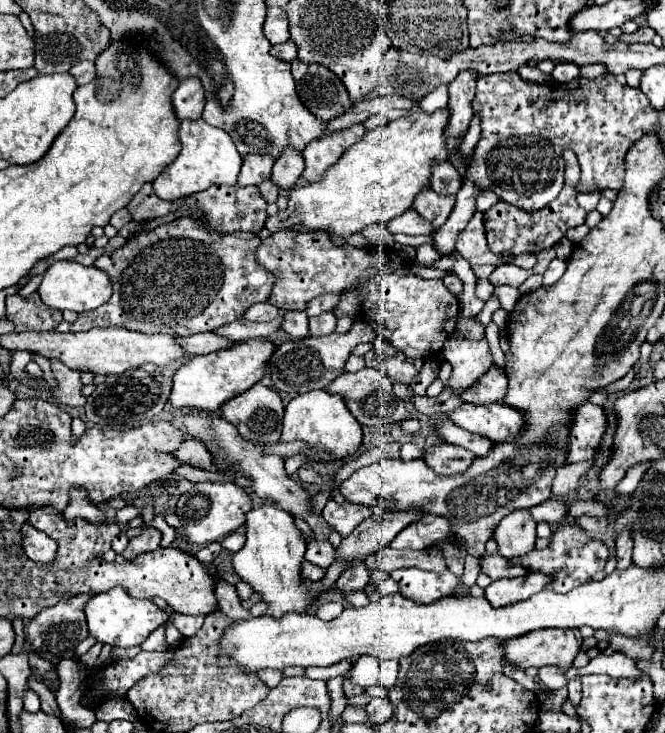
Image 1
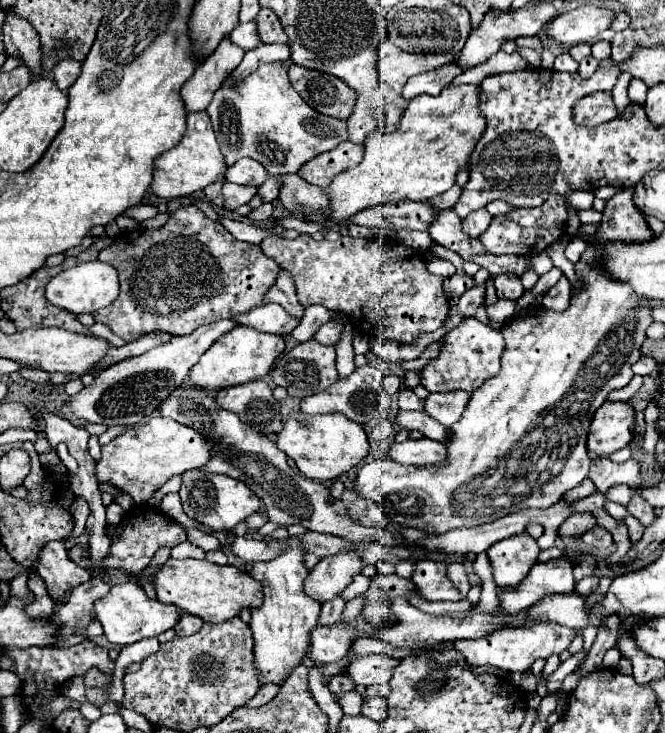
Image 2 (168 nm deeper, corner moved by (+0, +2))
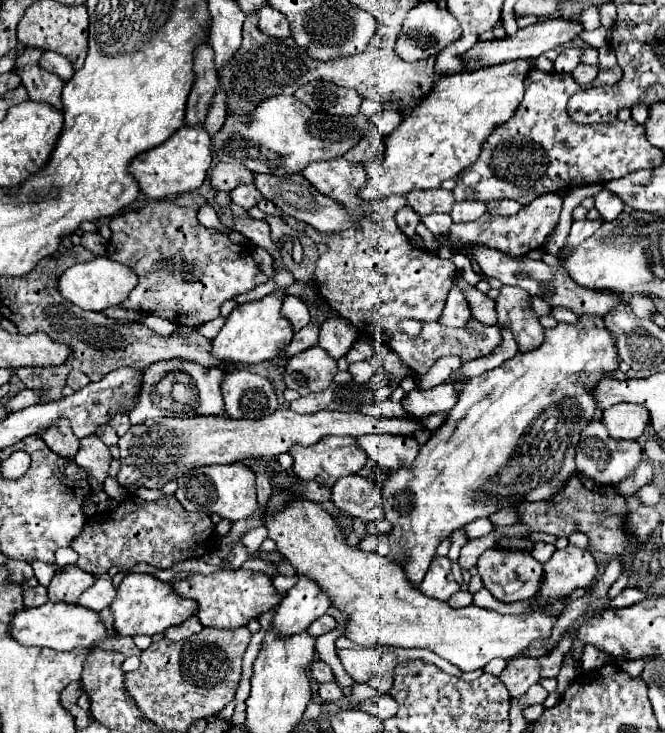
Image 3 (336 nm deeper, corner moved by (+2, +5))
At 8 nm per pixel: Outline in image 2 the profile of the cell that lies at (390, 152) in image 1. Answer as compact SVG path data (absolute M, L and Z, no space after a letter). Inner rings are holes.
M450 85L442 89L442 93L436 97L432 95L414 97L398 123L398 131L394 133L374 131L366 141L366 153L362 163L334 177L334 181L326 189L326 193L330 195L332 219L348 221L354 213L366 207L390 201L428 201L430 197L448 191L456 183L456 175L468 167L470 153L474 151L474 145L478 143L478 139L486 129L486 119L478 107L478 99L480 99L480 85L456 85L456 87Z

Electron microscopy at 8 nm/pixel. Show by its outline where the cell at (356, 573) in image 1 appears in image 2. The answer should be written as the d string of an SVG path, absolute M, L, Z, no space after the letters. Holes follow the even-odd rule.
M336 597L336 599L328 601L326 605L322 605L320 617L318 617L318 625L334 625L336 621L340 621L344 605L346 605L346 601L342 597Z

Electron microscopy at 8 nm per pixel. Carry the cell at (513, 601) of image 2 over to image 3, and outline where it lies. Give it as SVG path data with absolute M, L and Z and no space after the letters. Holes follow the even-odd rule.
M576 546L556 550L544 564L544 578L532 600L536 602L536 606L560 600L574 588L588 588L596 580L596 576L598 566L588 550Z

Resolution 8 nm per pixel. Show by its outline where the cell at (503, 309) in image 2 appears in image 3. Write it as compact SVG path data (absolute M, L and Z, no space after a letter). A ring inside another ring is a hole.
M456 274L456 280L454 280L454 286L462 290L462 294L466 296L468 304L470 304L470 310L472 310L472 316L486 324L486 326L492 326L492 324L498 324L498 318L496 318L496 302L490 300L486 294L482 294L474 284L468 284L460 274Z

